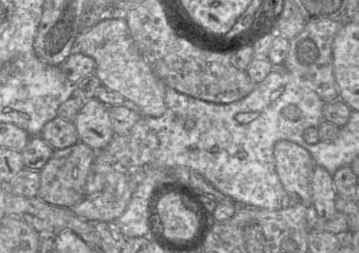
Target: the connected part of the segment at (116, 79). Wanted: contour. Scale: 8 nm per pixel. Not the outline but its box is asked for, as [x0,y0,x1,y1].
[72,19,167,118]

